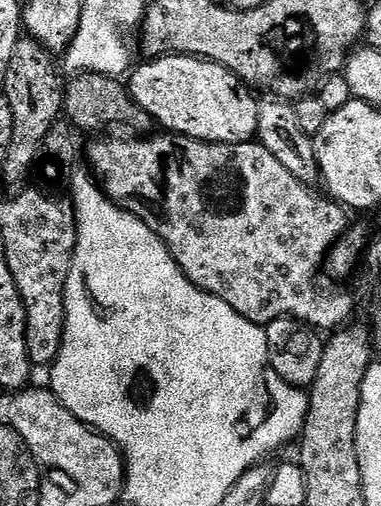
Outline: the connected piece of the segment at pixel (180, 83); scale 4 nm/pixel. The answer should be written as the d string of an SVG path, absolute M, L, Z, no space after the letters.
M167 54L165 58L152 58L143 63L138 71L135 69L129 75L131 78L130 82L128 81L128 89L135 104L148 112L148 116L154 119L163 131L183 134L201 142L240 144L255 141L258 132L259 99L254 98L255 91L239 80L231 70L206 58L194 58L191 54Z

